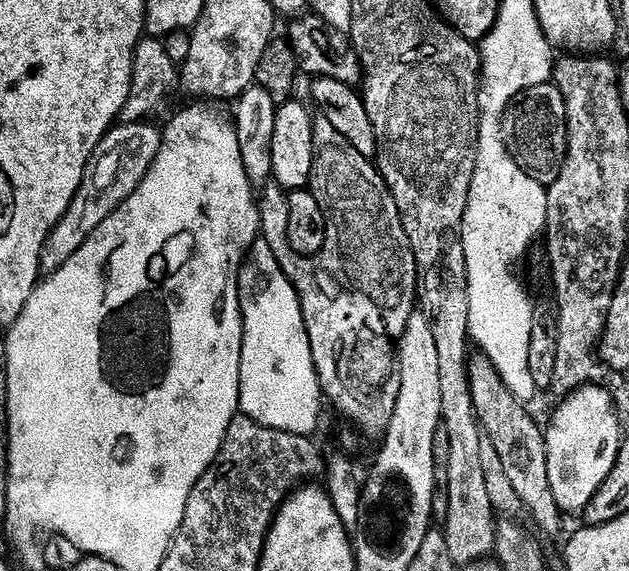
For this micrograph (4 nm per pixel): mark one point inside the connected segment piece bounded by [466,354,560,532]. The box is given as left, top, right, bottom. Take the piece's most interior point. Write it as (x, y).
(508, 427)

